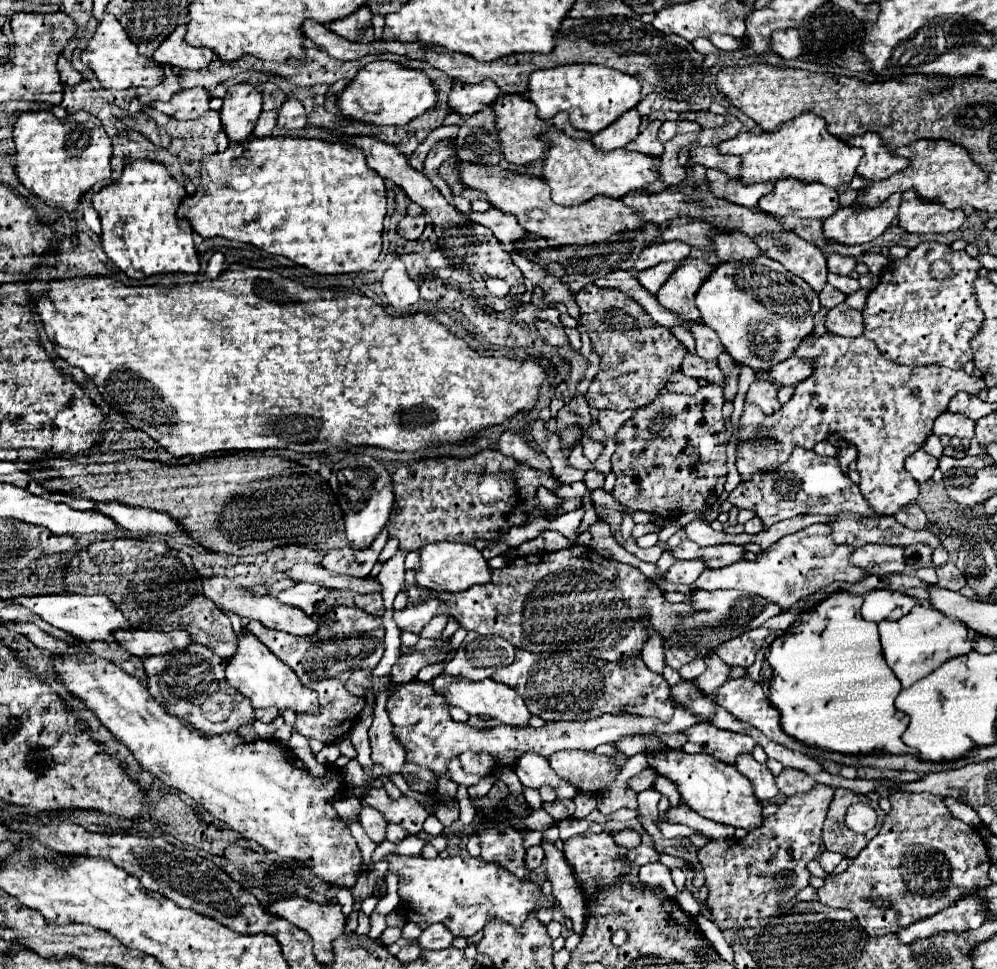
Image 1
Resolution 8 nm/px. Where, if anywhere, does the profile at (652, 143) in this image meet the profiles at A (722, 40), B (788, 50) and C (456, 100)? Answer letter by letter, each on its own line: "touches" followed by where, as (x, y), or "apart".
A: apart
B: apart
C: apart

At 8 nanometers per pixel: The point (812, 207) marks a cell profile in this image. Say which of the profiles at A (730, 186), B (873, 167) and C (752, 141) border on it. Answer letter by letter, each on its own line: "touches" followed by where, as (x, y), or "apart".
A: touches (765, 195)
B: apart
C: touches (807, 181)

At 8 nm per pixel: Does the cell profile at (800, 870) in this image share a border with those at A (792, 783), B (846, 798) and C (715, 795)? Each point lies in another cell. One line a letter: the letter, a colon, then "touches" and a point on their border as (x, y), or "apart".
A: touches (802, 793)
B: touches (826, 814)
C: touches (757, 827)

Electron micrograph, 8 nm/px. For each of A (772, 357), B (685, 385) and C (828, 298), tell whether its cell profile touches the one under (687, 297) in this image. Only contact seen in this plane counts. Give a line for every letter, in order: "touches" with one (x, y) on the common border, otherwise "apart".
A: touches (698, 290)
B: apart
C: apart

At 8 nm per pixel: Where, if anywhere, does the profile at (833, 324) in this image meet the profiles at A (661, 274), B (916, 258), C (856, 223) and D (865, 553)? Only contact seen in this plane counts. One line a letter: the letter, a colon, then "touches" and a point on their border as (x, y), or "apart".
A: apart
B: touches (862, 322)
C: apart
D: apart

